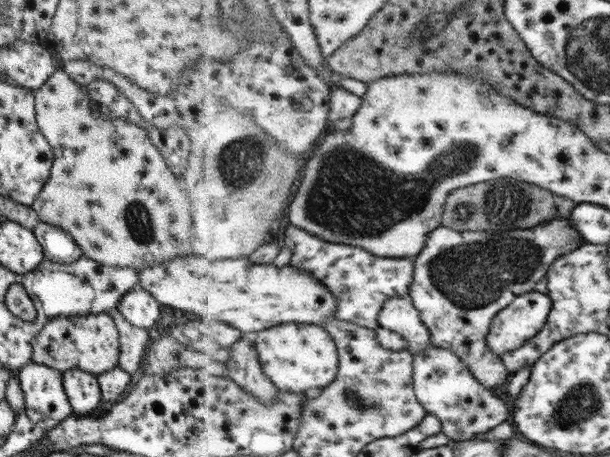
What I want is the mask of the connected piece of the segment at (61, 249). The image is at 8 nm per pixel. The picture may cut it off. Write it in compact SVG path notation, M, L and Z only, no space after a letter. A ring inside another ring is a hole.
M38 221L31 232L39 243L43 258L53 263L75 262L82 256L75 241L59 227Z

